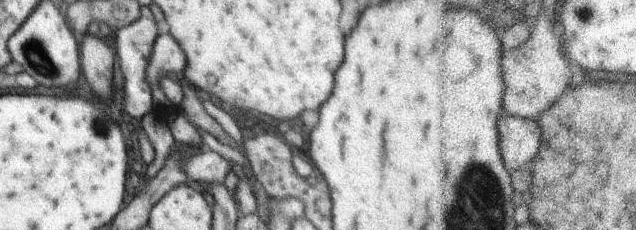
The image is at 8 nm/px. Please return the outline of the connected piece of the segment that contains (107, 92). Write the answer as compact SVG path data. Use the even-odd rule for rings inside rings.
M85 33L81 43L80 67L85 79L103 100L109 99L113 93L113 67L115 53L109 43L101 37Z

